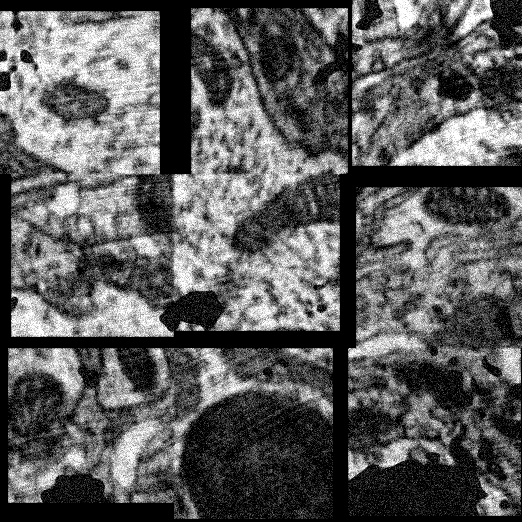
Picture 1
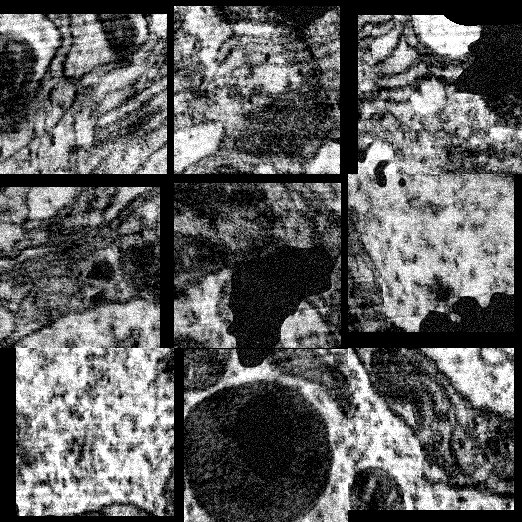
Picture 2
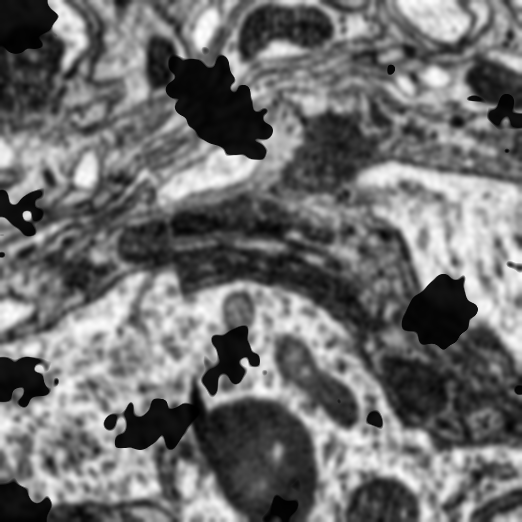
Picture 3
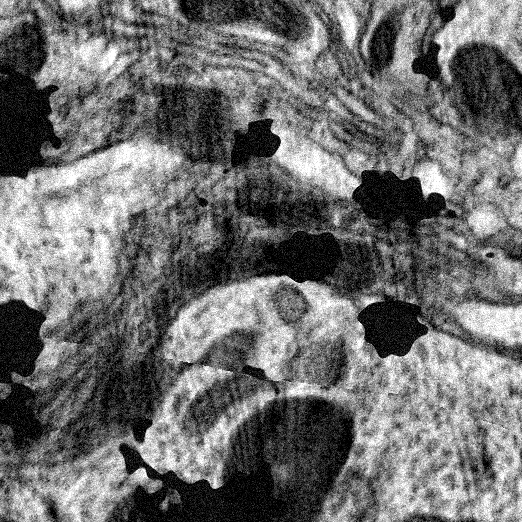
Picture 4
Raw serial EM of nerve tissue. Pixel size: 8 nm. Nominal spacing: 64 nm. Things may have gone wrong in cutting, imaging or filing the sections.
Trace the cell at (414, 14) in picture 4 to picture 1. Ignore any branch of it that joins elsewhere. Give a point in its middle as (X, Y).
(133, 363)

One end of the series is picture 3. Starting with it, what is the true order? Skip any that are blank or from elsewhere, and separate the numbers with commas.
3, 4, 2, 1

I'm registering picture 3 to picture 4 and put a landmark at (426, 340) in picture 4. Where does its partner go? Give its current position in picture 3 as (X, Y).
(54, 340)

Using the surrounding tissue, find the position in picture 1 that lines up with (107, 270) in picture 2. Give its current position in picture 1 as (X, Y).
(455, 85)

